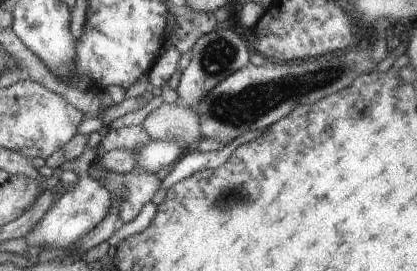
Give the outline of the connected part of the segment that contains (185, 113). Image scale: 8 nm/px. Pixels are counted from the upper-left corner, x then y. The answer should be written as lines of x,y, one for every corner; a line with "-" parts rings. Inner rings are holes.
164,102
141,124
151,139
183,142
185,148
195,147
203,139
201,118
196,111
183,105

